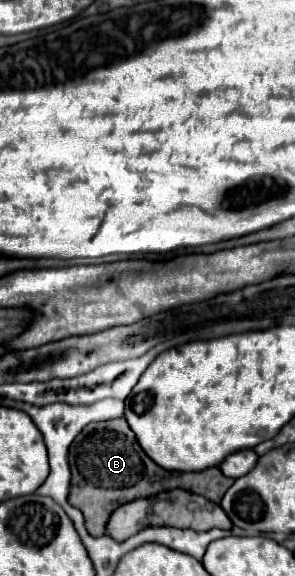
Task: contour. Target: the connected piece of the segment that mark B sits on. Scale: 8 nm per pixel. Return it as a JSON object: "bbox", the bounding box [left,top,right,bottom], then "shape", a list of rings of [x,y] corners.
{"bbox":[70,419,232,535],"shape":[[[126,419],[102,421],[86,425],[80,435],[70,445],[70,505],[78,507],[84,513],[86,529],[90,535],[104,535],[110,513],[134,499],[154,497],[170,489],[186,489],[196,495],[202,495],[214,503],[220,503],[222,495],[232,487],[232,479],[224,477],[218,467],[206,469],[202,473],[174,473],[158,467],[138,445],[134,431],[128,427]]]}

